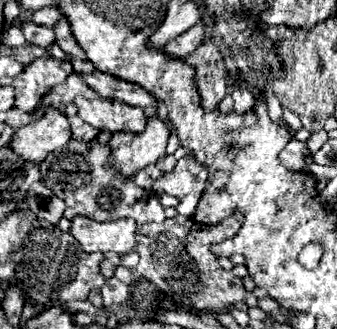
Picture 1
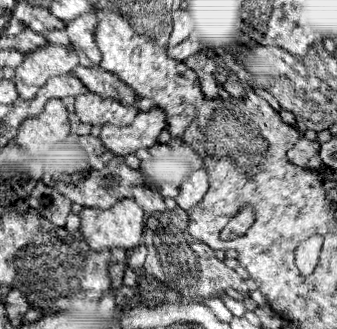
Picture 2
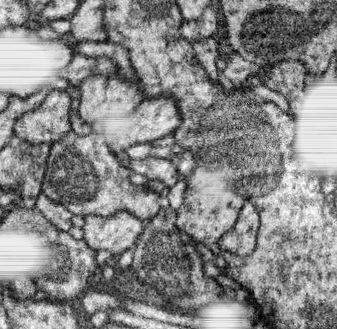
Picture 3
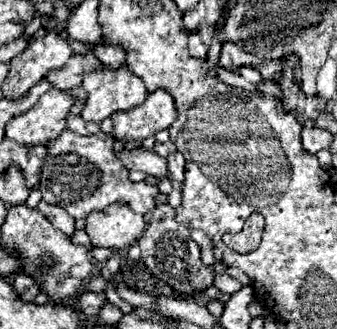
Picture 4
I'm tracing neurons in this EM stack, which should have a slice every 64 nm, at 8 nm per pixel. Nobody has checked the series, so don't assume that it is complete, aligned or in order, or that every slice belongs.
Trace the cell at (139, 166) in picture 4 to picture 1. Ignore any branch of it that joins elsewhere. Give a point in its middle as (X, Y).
(182, 184)

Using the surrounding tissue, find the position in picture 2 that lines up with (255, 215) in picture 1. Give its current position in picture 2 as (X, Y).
(258, 215)

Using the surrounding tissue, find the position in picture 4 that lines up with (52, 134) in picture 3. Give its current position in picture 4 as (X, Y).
(44, 139)

